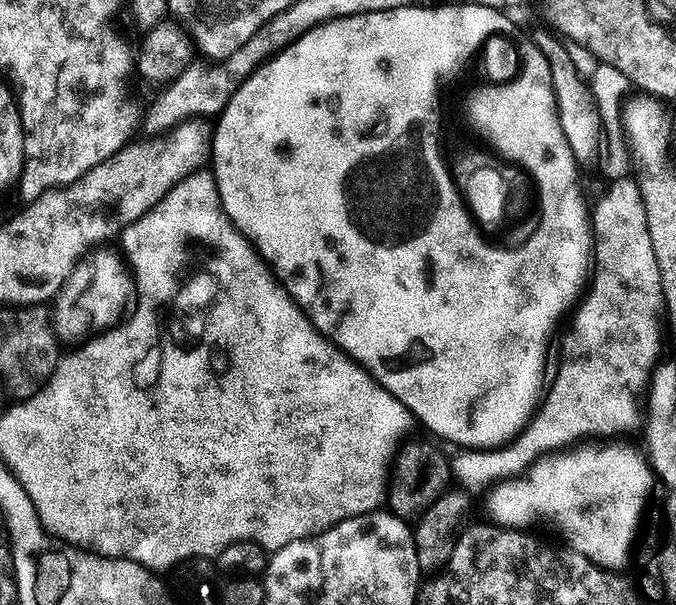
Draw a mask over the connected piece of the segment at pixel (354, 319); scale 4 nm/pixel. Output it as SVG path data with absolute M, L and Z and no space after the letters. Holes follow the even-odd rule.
M472 2L472 4L456 4L456 5L454 5L454 6L448 6L448 7L446 7L446 8L419 8L419 6L413 6L413 7L411 7L411 8L395 8L395 9L394 9L394 10L390 10L390 11L389 11L389 12L367 12L367 13L366 13L366 14L358 14L358 15L357 15L357 16L346 16L346 17L344 17L344 19L342 19L342 20L331 20L331 21L330 21L330 22L329 22L329 24L320 24L320 25L319 25L319 26L317 26L317 27L316 27L316 28L312 28L312 29L310 29L310 31L309 31L309 32L307 32L307 33L306 33L306 34L302 34L302 35L301 35L301 36L299 36L299 38L298 38L298 39L296 39L296 40L295 40L295 42L293 42L293 44L288 44L288 45L287 45L287 46L286 46L286 47L285 47L285 48L284 48L284 49L282 49L282 50L281 50L281 52L277 52L277 53L276 53L276 55L275 55L275 56L270 56L270 57L268 57L268 59L267 59L267 60L265 60L265 61L264 61L264 63L263 63L263 64L261 64L261 65L260 65L260 67L258 67L258 68L256 68L256 69L254 69L254 71L252 71L252 72L251 72L251 73L250 73L250 74L249 74L249 76L247 76L247 78L245 78L245 79L244 79L244 81L243 81L243 82L241 82L241 83L240 83L240 85L238 85L238 86L237 86L237 87L236 87L236 92L235 92L235 94L234 94L234 95L233 95L233 96L231 96L231 98L230 98L230 99L228 99L228 105L226 105L226 107L224 107L224 109L222 109L222 110L221 110L221 112L220 112L220 114L219 114L219 117L218 117L218 119L217 119L217 120L216 120L216 121L215 121L215 124L214 124L214 131L213 131L213 133L212 133L212 142L211 142L211 145L210 145L210 171L211 171L211 174L212 174L212 177L213 177L213 179L214 179L214 180L215 180L215 187L216 187L216 193L217 193L217 195L219 195L219 196L220 196L220 206L221 206L221 208L223 208L223 210L224 210L224 212L225 212L225 213L226 213L226 214L227 214L227 216L228 216L228 217L229 217L229 218L230 218L230 222L231 222L231 223L232 223L232 224L233 224L233 225L234 225L234 227L236 227L236 228L237 228L237 230L239 230L239 232L240 232L240 233L241 233L241 234L242 234L242 235L244 235L244 237L245 237L245 239L247 239L247 240L248 240L248 241L249 241L249 243L251 243L251 244L252 244L252 247L253 247L253 248L255 248L255 249L256 249L256 251L257 251L257 252L258 252L258 253L259 253L259 256L260 256L260 259L261 259L261 260L263 260L263 261L264 261L264 263L265 263L265 264L267 264L267 265L268 265L268 267L269 267L269 268L271 268L271 270L272 270L272 274L273 274L273 276L275 276L275 277L276 277L276 279L277 279L277 280L279 280L279 282L280 282L280 287L281 287L281 288L283 288L283 289L284 289L284 291L285 291L285 292L287 292L287 293L288 293L288 297L290 297L290 299L291 299L291 300L292 300L292 301L293 301L293 302L295 302L295 304L297 304L297 305L298 305L298 306L299 306L299 307L300 307L300 308L301 308L301 310L303 310L303 312L305 312L305 314L307 314L307 316L308 316L308 321L309 321L309 322L310 322L310 323L311 323L311 324L312 324L312 325L314 325L314 327L316 327L316 329L318 329L318 330L319 330L319 332L321 332L321 333L322 333L322 334L323 334L323 336L324 336L324 337L325 337L325 339L327 339L327 340L329 340L329 341L331 341L331 342L332 342L332 344L334 344L334 345L335 345L335 346L336 346L336 348L337 348L337 349L339 349L339 351L340 351L340 352L342 352L342 353L343 353L343 354L344 354L344 355L345 355L345 356L347 356L347 357L348 357L348 359L349 359L349 360L352 360L352 361L355 361L355 362L356 362L356 364L358 364L358 365L359 365L359 366L360 366L360 367L362 367L362 368L364 368L364 369L365 369L365 371L367 371L367 372L369 372L369 373L371 373L371 375L372 375L372 376L373 376L373 377L374 377L374 379L375 379L375 380L376 380L376 381L378 381L378 382L379 382L379 384L381 384L381 385L382 385L382 386L383 386L383 388L385 388L385 390L386 390L386 391L387 391L387 392L389 392L389 393L390 393L390 394L394 394L394 398L398 398L398 402L402 402L402 406L406 406L406 407L407 407L407 408L408 408L408 409L410 409L410 411L411 411L411 412L412 412L412 415L413 415L413 417L415 417L415 419L416 419L416 420L417 420L417 421L419 421L419 423L420 423L420 420L421 420L421 422L422 422L422 423L424 423L424 424L425 424L425 426L426 426L426 427L428 427L428 428L429 428L429 430L430 430L430 431L432 431L432 432L433 432L433 434L434 434L434 435L436 435L436 436L441 436L441 438L442 438L442 439L444 439L444 440L449 440L449 442L450 442L450 443L452 443L452 444L460 444L460 445L458 445L458 446L459 446L459 447L460 447L460 448L461 448L461 449L491 449L491 448L498 448L498 447L501 447L501 446L503 446L503 445L505 445L505 444L507 444L507 443L509 443L509 442L511 442L511 441L513 441L513 440L515 440L515 439L516 439L516 437L517 437L517 436L519 436L519 435L520 435L520 433L521 433L521 432L523 432L523 431L524 431L524 429L525 429L525 428L527 428L527 427L528 427L528 425L529 425L529 423L530 423L530 421L531 421L531 419L532 419L532 417L533 417L533 415L534 415L534 413L535 413L535 412L536 412L536 411L537 411L537 408L538 408L538 400L537 400L537 402L536 402L536 400L535 400L535 398L534 398L534 397L532 397L532 396L488 396L488 395L490 395L490 394L491 394L491 392L492 392L492 391L494 391L494 390L495 390L495 388L500 388L500 387L502 387L502 386L503 386L503 384L509 384L509 386L510 386L510 387L512 387L512 388L516 388L516 387L518 387L518 386L519 386L519 384L528 384L528 383L530 383L530 382L531 382L531 380L532 380L532 388L533 388L533 390L534 390L534 391L536 391L536 392L540 392L540 391L541 391L541 393L543 393L543 392L544 392L544 391L545 391L545 388L546 388L546 378L545 378L545 382L544 382L544 359L546 359L546 358L547 358L547 356L548 356L548 335L550 335L550 334L551 334L551 332L552 332L552 331L554 331L554 330L555 330L555 328L556 328L556 323L558 323L558 322L559 322L559 320L560 320L560 315L562 315L562 314L563 314L563 312L564 312L564 311L566 311L566 310L567 310L567 308L568 308L568 307L570 307L570 308L569 308L569 309L571 309L571 308L572 308L572 307L573 307L573 305L575 305L575 304L576 304L576 303L577 303L577 301L579 301L579 300L580 300L580 299L581 299L581 296L582 296L582 293L583 293L583 292L584 292L584 291L585 291L585 288L586 288L586 281L587 281L587 280L588 280L588 279L589 279L589 276L590 276L590 257L591 257L591 256L592 256L592 245L593 245L593 242L592 242L592 226L591 226L591 223L590 223L590 208L589 208L589 205L588 205L588 204L587 204L587 203L586 203L586 204L585 204L585 205L584 205L584 196L583 196L583 194L582 194L582 193L580 193L580 184L579 184L579 182L578 182L578 181L576 181L576 171L578 171L578 165L577 165L577 163L576 163L576 159L575 159L575 158L574 158L574 154L573 154L573 153L572 153L572 151L571 151L571 150L570 150L570 146L569 146L569 145L568 145L568 143L567 143L567 142L566 142L566 134L562 134L562 126L561 126L561 125L560 125L560 119L559 119L559 118L558 118L558 116L557 116L557 114L556 114L556 95L555 95L555 94L554 94L554 90L553 90L553 89L552 89L552 74L551 74L551 72L550 72L550 70L549 70L549 69L548 69L548 63L547 63L547 62L546 62L546 58L545 58L545 57L544 57L544 55L541 55L541 54L540 54L540 55L537 55L537 56L536 56L536 57L535 57L535 58L534 58L534 59L531 59L531 60L530 60L530 61L529 61L529 62L528 62L528 63L527 63L527 64L526 64L526 67L525 67L525 70L524 70L524 76L520 76L520 80L516 80L516 84L512 84L512 88L496 88L496 87L495 87L495 86L485 86L485 84L484 84L484 83L477 83L477 84L476 84L476 85L475 85L475 88L474 88L474 89L476 89L476 92L472 92L472 93L468 93L468 92L464 92L464 93L462 93L462 94L461 94L461 96L460 96L460 92L459 92L459 90L458 90L458 89L456 89L456 88L448 88L448 87L450 87L450 86L451 86L451 84L452 84L452 80L451 80L451 78L450 78L450 77L448 77L448 76L452 76L452 75L454 75L454 74L455 74L455 72L460 72L460 71L462 71L462 72L464 72L464 71L465 71L465 70L468 70L468 69L469 69L469 68L470 68L470 67L471 67L471 65L472 65L472 63L473 63L473 62L474 62L474 58L475 58L475 57L476 57L476 55L477 55L477 54L478 54L478 46L479 46L479 45L481 45L481 43L482 43L482 41L483 41L483 40L485 40L485 37L488 37L488 36L489 36L489 35L490 35L490 34L494 34L494 33L495 33L495 32L502 32L502 31L504 31L504 29L505 29L505 28L506 28L506 27L507 27L507 24L508 24L508 20L507 20L507 18L506 18L506 19L505 19L505 18L504 18L504 16L505 16L505 13L504 13L504 12L503 12L503 11L501 11L501 9L499 9L499 8L487 8L487 7L486 7L486 6L482 6L482 5L481 5L481 4L479 4L479 2ZM443 96L445 96L445 98L446 98L446 99L448 99L448 105L444 105L444 104L443 104L443 102L442 102L442 101L440 101L440 99L442 99L442 98L443 98Z

